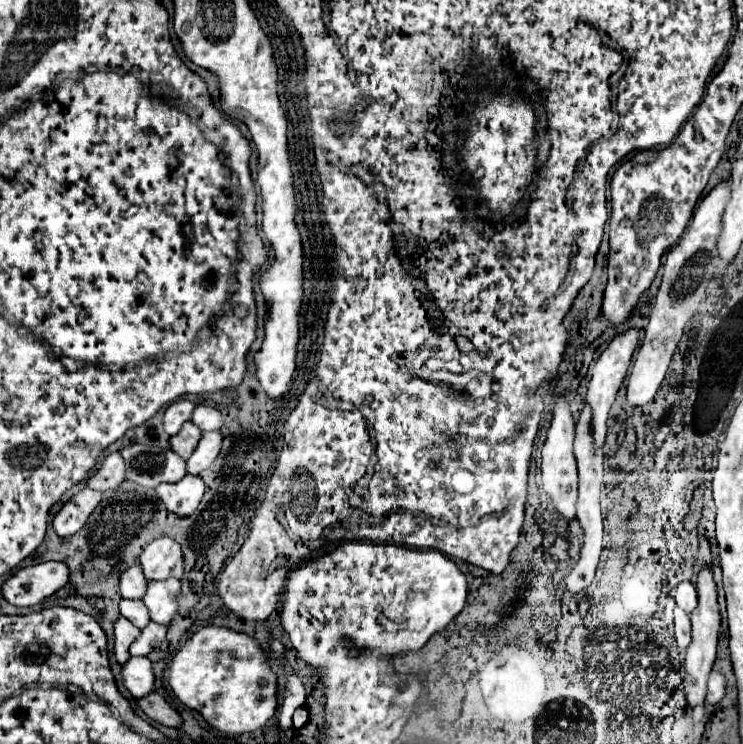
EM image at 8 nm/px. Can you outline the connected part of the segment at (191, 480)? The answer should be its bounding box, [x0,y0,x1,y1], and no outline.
[156,475,204,517]

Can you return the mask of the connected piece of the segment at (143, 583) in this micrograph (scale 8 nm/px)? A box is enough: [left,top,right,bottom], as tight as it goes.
[120,565,148,599]

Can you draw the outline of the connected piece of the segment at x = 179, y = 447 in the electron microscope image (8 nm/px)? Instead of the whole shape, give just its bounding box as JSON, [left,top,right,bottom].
[170,421,202,459]

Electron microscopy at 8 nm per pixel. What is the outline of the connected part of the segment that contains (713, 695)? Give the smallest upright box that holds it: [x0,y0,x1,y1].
[706,669,726,705]

